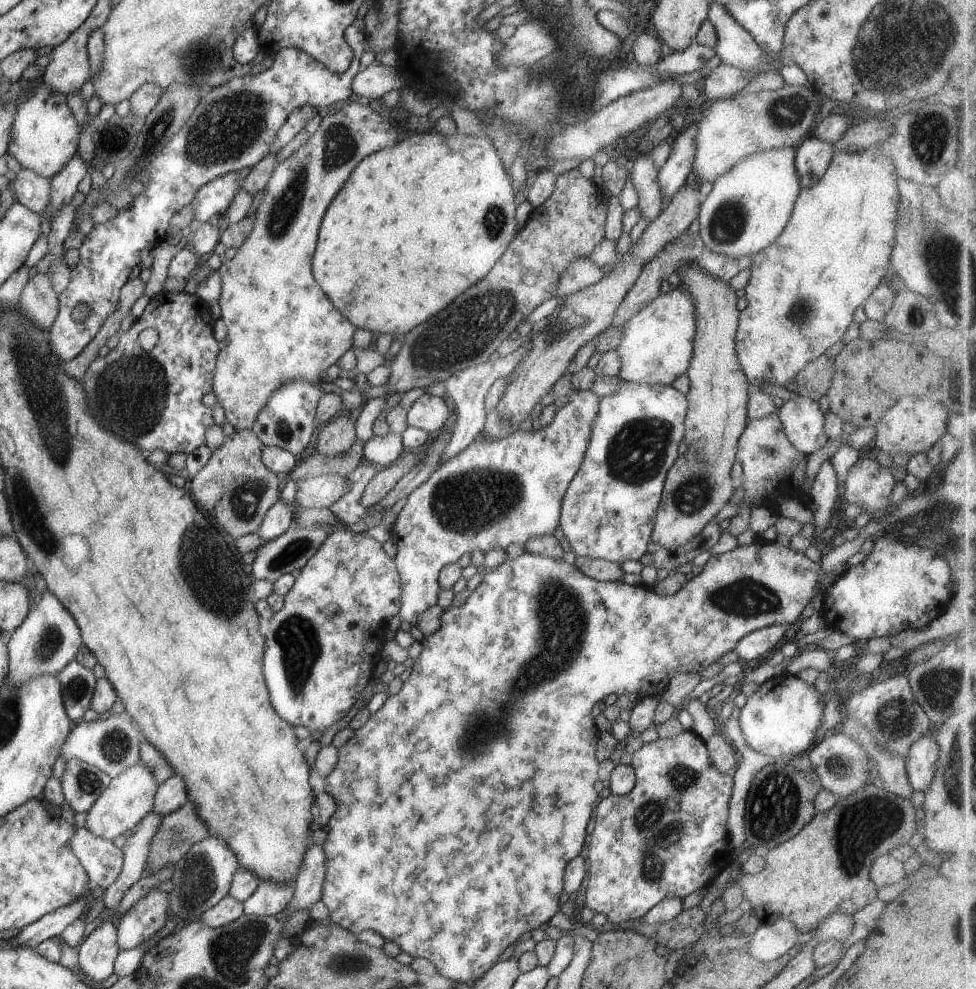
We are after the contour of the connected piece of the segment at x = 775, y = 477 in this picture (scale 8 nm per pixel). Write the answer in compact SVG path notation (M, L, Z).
M777 414L748 421L737 445L736 461L742 465L742 479L737 486L744 490L741 504L750 502L750 508L755 506L770 506L776 508L776 503L782 500L800 500L808 504L810 493L803 487L807 478L806 469L808 456L792 446L783 430L782 422Z

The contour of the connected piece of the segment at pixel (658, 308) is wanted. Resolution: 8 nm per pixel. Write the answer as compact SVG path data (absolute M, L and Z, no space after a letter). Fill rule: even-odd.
M680 284L669 293L659 293L652 302L638 310L622 324L620 344L616 348L620 358L623 381L671 386L678 376L686 373L693 354L696 336L696 306L692 296Z

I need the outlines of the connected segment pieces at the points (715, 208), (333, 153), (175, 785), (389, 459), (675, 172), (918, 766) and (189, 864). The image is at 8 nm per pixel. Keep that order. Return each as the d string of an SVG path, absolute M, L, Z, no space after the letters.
M794 147L780 148L754 154L722 174L712 187L705 190L707 200L698 212L698 237L707 251L730 258L748 258L776 242L790 221L794 204L802 190L794 166L795 150Z
M354 99L336 114L323 114L318 130L290 158L274 168L264 188L264 198L254 214L254 228L250 236L242 242L236 256L226 260L217 270L221 280L218 303L227 335L218 352L212 392L225 410L228 424L235 429L253 428L260 410L274 392L288 382L300 380L319 384L321 372L353 349L353 338L358 328L341 314L318 286L312 271L312 256L322 218L354 168L373 153L395 146L398 140L400 132L392 126L391 120L384 120L367 102Z
M172 776L158 786L154 794L154 806L152 812L160 816L168 815L182 807L189 800L186 794L186 784L182 782L182 776Z
M394 433L386 434L384 437L373 436L363 446L364 460L378 468L384 468L396 462L402 452L404 452L402 438Z
M698 123L686 128L672 144L672 154L666 164L658 170L656 180L660 186L662 200L672 198L688 180L694 166L694 142L698 134Z
M933 733L920 738L908 750L905 760L907 778L915 791L925 792L936 773L940 748L934 740Z
M214 836L198 842L174 868L174 875L171 879L174 889L168 892L168 912L166 912L168 916L165 920L176 919L177 929L199 921L200 916L206 910L213 908L228 895L234 874L238 870L238 858L234 852L230 852L226 842Z

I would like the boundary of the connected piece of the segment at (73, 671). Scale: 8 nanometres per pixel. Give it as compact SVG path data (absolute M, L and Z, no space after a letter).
M74 660L56 676L61 680L65 710L69 711L69 718L73 719L75 724L82 722L85 713L92 708L93 694L97 686L94 672Z

